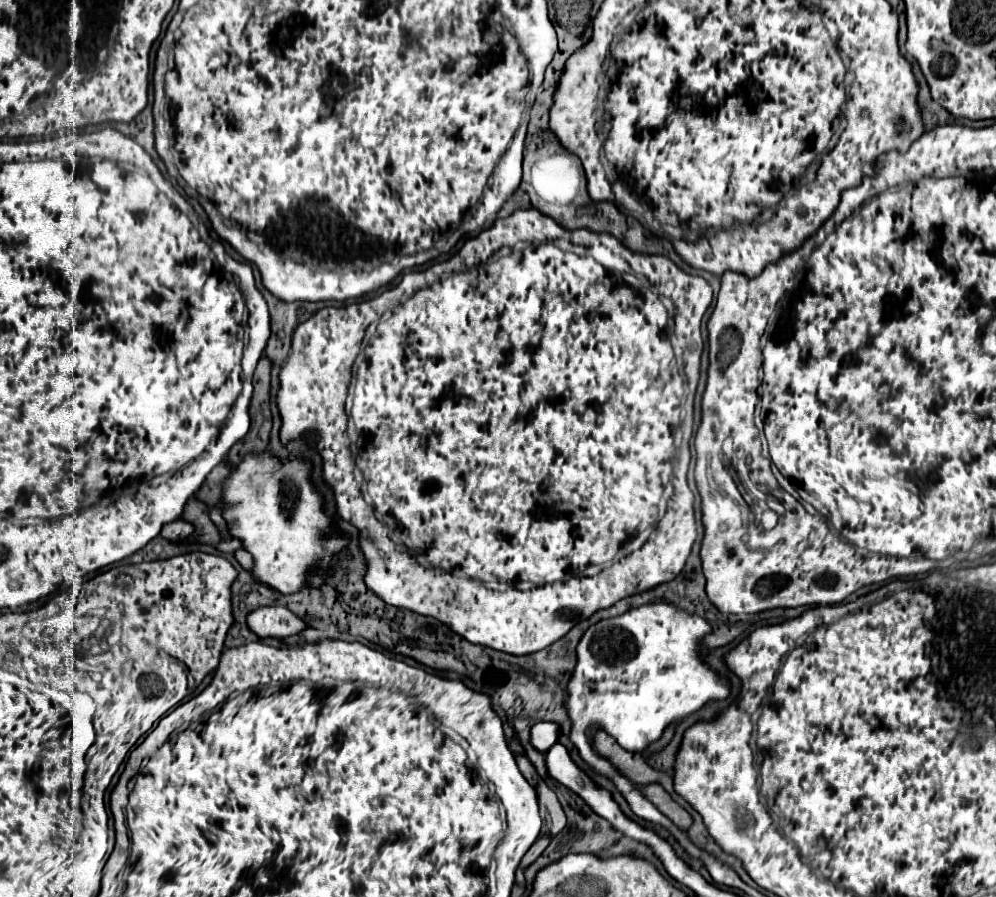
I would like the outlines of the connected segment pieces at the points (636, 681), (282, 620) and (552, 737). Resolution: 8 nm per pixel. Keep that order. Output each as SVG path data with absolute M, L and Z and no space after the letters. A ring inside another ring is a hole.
M648 603L626 611L620 617L604 619L592 625L578 643L578 665L568 683L568 715L572 719L570 739L580 751L580 757L590 763L594 769L594 753L592 735L598 727L602 727L608 735L612 735L620 747L632 751L644 751L652 741L660 739L666 725L672 721L680 721L690 713L698 711L710 699L726 699L730 693L730 685L718 673L710 671L698 649L700 637L710 633L710 625L698 617L690 615L678 607L670 607L668 603Z
M280 605L258 607L250 611L246 615L246 623L250 631L254 631L260 639L266 639L266 637L286 639L286 637L302 633L308 627L298 615L292 615L292 611Z
M546 721L536 723L532 727L532 745L538 751L546 753L558 741L558 729L560 729L558 723L546 723Z

